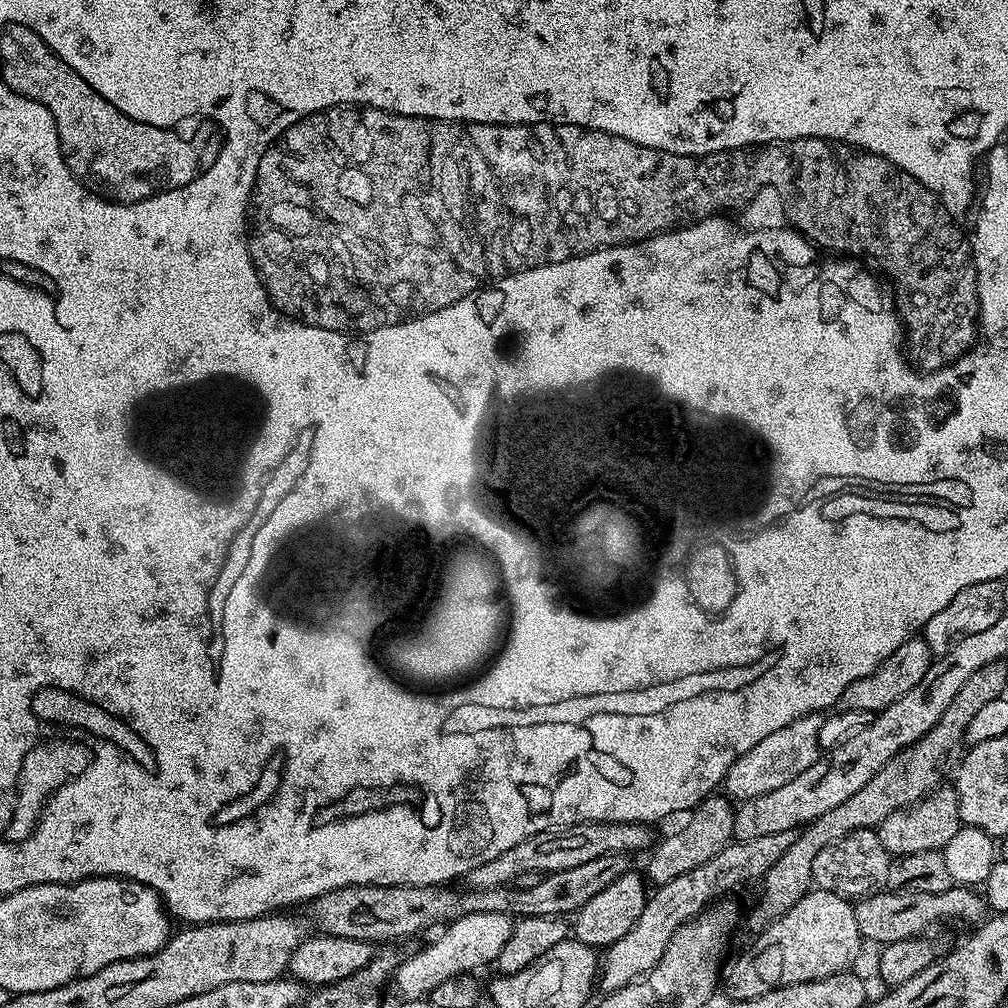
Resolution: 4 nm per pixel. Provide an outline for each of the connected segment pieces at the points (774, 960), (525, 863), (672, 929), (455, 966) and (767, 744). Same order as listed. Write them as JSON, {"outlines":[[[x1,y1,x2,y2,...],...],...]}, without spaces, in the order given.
{"outlines":[[[810,890,786,914,782,914,777,920,771,921,768,927,759,933,760,936,736,961,732,969,727,969,722,980,722,992,728,995,729,1001,749,1000,758,998,762,994,770,994,770,990,778,990,782,986,790,986,798,982,810,982,811,980,824,980,830,974,849,971,860,952,862,937,858,930,858,918,856,909,845,897,833,892]],[[569,824,566,828,551,828,545,832,534,834,530,838,522,838,518,846,510,846,498,858,490,858,490,862,482,862,482,866,474,866,466,877,467,887,503,888,511,885,518,874,536,871,543,874,558,870,571,870,574,866,582,866,593,858,603,856,622,856,632,852,647,853,653,847,653,829,646,824]],[[782,830,782,834,762,834,762,838,749,840,733,839,710,862,702,862,695,870,674,878,671,882,659,885,649,895,642,914,638,914,638,922,630,926,623,938,618,938,603,953,602,963,598,968,598,988,607,994,626,986,630,982,645,976,666,954,666,946,675,932,686,922,696,919,697,914,703,912,713,902,725,897,728,892,746,884,750,880,759,881,786,854,786,850,796,841,797,830]],[[506,912,466,914,465,916,459,916,457,920,451,921,441,931,445,932,433,944,426,945,421,952,416,952,405,961,402,960,400,963,397,963,394,973,394,984,396,980,396,992,400,995,399,999,401,1001,425,999,434,989,442,986,442,982,446,982,446,978,472,974,477,971,475,968,480,968,483,964,491,965,498,958,498,954,502,954,502,946,506,946,506,942,510,940,513,925,513,917]],[[816,714,803,716,790,722,790,726,782,726,782,730,774,730,774,734,762,738,758,746,746,750,746,754,742,754,742,758,730,766,724,775,723,791,733,801,743,802,762,794,770,794,770,790,786,786,790,778,798,778,802,770,810,770,810,766,814,766,814,762,822,755,818,740,821,721,821,717]]]}

